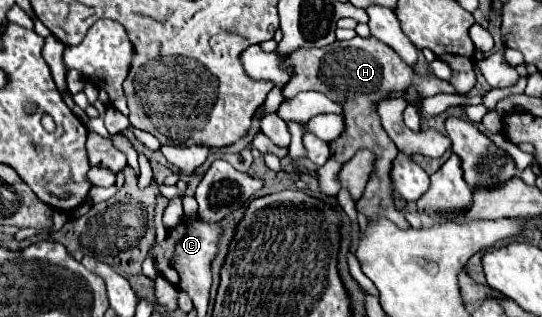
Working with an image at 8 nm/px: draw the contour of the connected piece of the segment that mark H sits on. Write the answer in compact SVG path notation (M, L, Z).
M355 36L353 40L341 40L333 42L323 48L305 48L305 50L295 50L285 58L283 62L287 68L293 70L289 82L283 86L283 98L291 100L295 98L301 90L319 90L343 108L343 122L345 128L341 136L333 142L329 142L331 148L331 158L339 160L345 164L355 156L355 150L371 150L375 156L373 162L373 172L367 182L363 198L357 202L359 214L363 214L367 220L379 220L387 218L393 224L407 228L409 222L405 220L405 214L399 212L393 206L393 190L389 190L389 166L393 158L397 156L397 146L389 138L389 134L381 126L381 118L377 114L377 102L383 98L389 98L391 92L397 90L407 90L410 86L420 87L420 94L424 97L432 97L439 93L456 94L455 88L446 80L441 80L435 76L420 76L413 72L401 58L379 42L377 38L359 38Z

